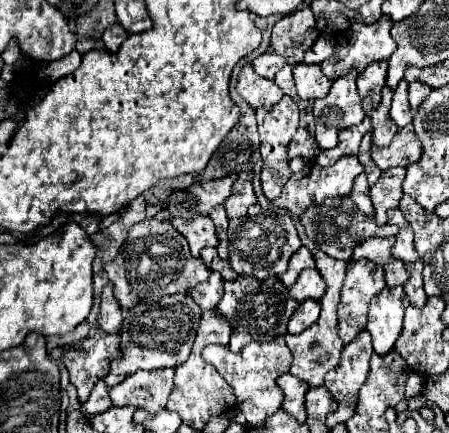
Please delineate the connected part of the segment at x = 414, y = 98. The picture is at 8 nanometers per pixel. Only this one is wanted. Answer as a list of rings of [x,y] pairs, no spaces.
[[[412,82],[408,84],[408,96],[410,96],[410,108],[418,108],[418,104],[422,104],[422,100],[432,92],[430,86],[422,84],[422,82]]]

